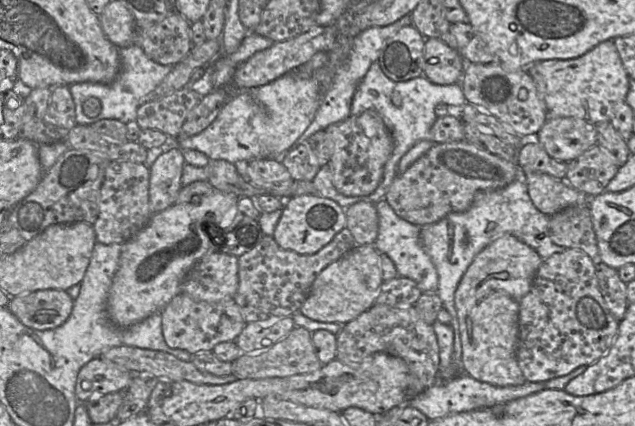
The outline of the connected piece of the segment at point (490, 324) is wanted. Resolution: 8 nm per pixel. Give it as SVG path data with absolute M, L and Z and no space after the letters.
M510 234L496 238L473 259L455 292L463 373L478 381L500 387L518 386L527 381L517 361L519 311L521 300L530 290L542 260L532 247Z

